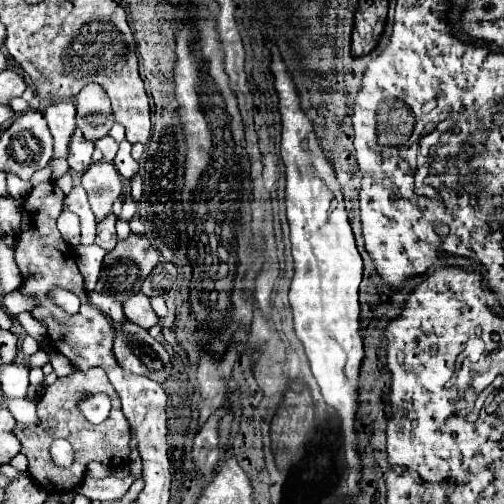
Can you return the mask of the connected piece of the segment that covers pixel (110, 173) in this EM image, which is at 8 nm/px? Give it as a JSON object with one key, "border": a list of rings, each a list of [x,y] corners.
{"border":[[[95,162],[89,166],[89,170],[83,174],[81,184],[89,196],[91,210],[95,214],[97,224],[107,218],[111,212],[113,202],[121,196],[123,186],[119,180],[119,172],[109,162]]]}

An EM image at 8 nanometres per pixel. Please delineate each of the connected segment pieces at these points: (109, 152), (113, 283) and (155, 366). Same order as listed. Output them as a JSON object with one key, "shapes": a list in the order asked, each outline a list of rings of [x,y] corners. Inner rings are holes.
{"shapes":[[[[105,136],[105,138],[97,140],[97,142],[95,142],[95,146],[103,152],[103,158],[105,158],[105,160],[113,162],[113,158],[115,158],[115,154],[117,154],[117,148],[119,148],[119,144],[117,144],[111,136]]],[[[129,234],[125,240],[119,240],[117,246],[111,252],[105,254],[103,268],[101,268],[101,278],[97,282],[97,292],[99,294],[109,294],[109,296],[117,298],[119,302],[125,302],[129,294],[137,294],[141,290],[143,280],[159,264],[159,260],[161,260],[161,256],[151,246],[147,236],[143,236],[143,234]]],[[[125,322],[115,330],[113,350],[119,366],[133,374],[143,374],[159,384],[169,376],[171,358],[167,350],[155,338],[151,340],[149,332],[137,324]]]]}

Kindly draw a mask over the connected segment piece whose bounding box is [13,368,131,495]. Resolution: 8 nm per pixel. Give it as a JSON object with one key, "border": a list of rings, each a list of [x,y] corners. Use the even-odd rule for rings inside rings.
{"border":[[[91,368],[87,374],[75,372],[67,378],[57,378],[55,384],[45,388],[45,396],[37,402],[37,424],[31,428],[15,428],[13,432],[17,440],[21,442],[21,454],[29,458],[29,475],[37,480],[49,494],[56,495],[72,491],[83,480],[87,462],[91,460],[99,460],[107,468],[113,468],[113,466],[121,468],[123,464],[129,464],[129,452],[131,452],[129,450],[129,426],[121,412],[121,400],[115,388],[111,386],[107,374],[101,368]],[[81,390],[101,390],[109,394],[113,402],[113,410],[103,424],[97,424],[97,426],[89,424],[85,416],[77,410],[77,398],[81,396]],[[57,438],[65,438],[73,446],[75,458],[69,468],[59,468],[49,458],[51,442]]]}

